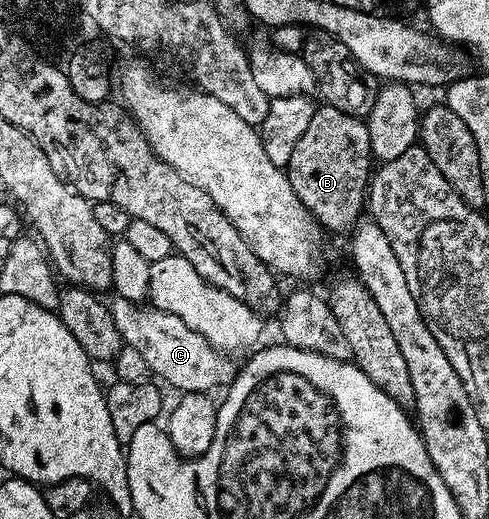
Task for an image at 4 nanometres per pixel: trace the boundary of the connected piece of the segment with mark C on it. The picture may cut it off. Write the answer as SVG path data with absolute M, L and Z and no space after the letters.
M118 297L112 300L109 308L113 325L117 325L117 333L121 333L126 346L137 349L137 353L145 357L147 370L152 376L156 375L156 380L164 379L169 386L176 387L176 392L179 393L211 393L214 392L214 387L222 388L235 378L237 363L231 360L234 358L216 351L209 345L209 341L205 341L205 337L189 329L181 317L161 311L154 305L140 305Z

